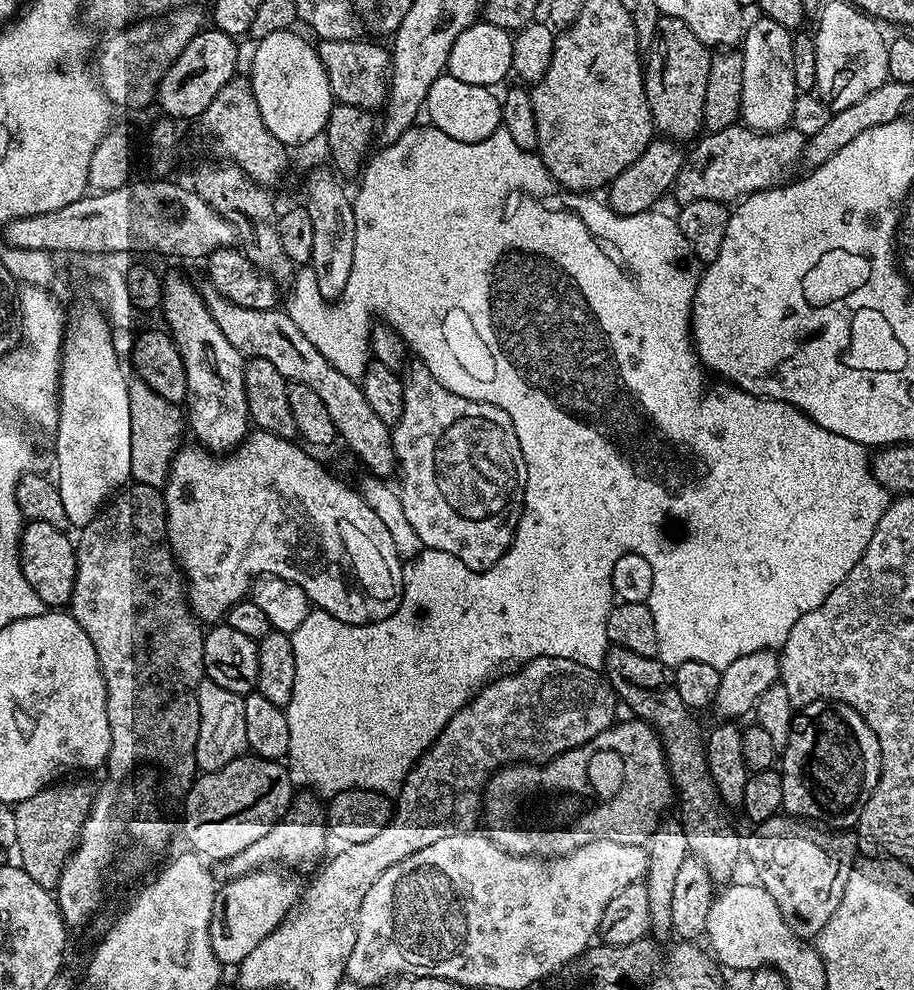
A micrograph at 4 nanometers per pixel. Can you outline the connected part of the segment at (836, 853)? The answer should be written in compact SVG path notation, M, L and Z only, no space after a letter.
M787 814L770 818L751 830L753 832L746 836L746 860L748 856L756 871L755 879L774 898L793 935L804 942L811 941L820 933L822 926L830 922L834 910L838 910L838 902L842 902L842 890L846 890L850 870L858 859L855 835L848 830L829 830Z

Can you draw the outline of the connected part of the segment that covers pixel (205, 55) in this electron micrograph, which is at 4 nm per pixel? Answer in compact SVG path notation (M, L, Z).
M215 26L201 30L188 43L186 50L182 50L182 54L174 58L174 66L166 70L158 86L155 103L160 104L161 110L164 111L161 113L176 122L192 120L195 116L196 119L203 117L206 106L214 102L218 90L222 90L222 86L226 86L226 82L230 82L232 77L237 75L236 44L233 37L222 34Z

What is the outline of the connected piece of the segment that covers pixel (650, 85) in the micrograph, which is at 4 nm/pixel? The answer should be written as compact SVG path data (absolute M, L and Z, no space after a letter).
M661 15L656 24L652 47L647 49L644 64L644 89L650 106L652 123L661 137L677 142L692 142L704 128L706 78L710 78L713 53L686 22Z

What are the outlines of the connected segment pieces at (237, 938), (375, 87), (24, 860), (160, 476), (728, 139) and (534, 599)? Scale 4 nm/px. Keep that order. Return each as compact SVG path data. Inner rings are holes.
M279 871L248 872L219 885L210 922L210 938L221 965L239 966L246 954L250 954L250 950L254 950L254 946L258 946L258 942L273 932L296 907L302 896L301 886L276 872Z
M360 39L320 40L315 50L320 55L332 95L339 103L376 110L385 103L388 95L390 56L385 45L383 48L380 44Z
M53 783L38 794L34 794L34 798L26 798L14 808L14 822L18 825L14 848L15 851L20 851L19 867L24 868L26 874L30 874L30 878L34 878L34 882L38 882L38 886L49 890L55 889L56 883L60 881L65 862L76 851L76 845L80 842L80 831L92 810L94 799L94 791L92 792L92 788L88 784L60 783Z
M138 378L128 385L130 392L130 466L132 480L138 484L149 484L160 488L168 479L168 468L176 457L176 436L186 432L186 416L177 405L166 402L146 382Z
M740 122L726 130L701 135L687 149L684 165L676 179L674 197L677 205L695 200L736 202L755 192L783 185L793 175L792 167L801 163L805 143L806 137L791 126L781 128L779 132L755 132Z
M413 126L403 132L394 143L383 149L384 153L380 156L381 178L388 180L392 172L400 172L400 188L360 188L356 196L354 192L351 197L356 227L354 266L350 266L350 278L343 281L344 290L340 292L340 298L331 302L325 300L318 290L314 270L311 266L304 266L295 273L296 290L288 313L294 318L294 326L314 336L312 340L318 354L322 354L334 370L342 370L346 378L359 381L368 368L369 340L374 323L372 315L376 315L404 339L407 351L413 357L416 355L415 359L424 364L442 386L462 398L506 410L506 414L510 414L510 422L514 422L528 467L526 514L520 517L508 552L486 571L474 571L454 554L422 549L418 534L414 534L414 526L410 526L406 518L406 510L402 510L399 491L392 489L391 492L380 478L367 478L358 484L358 491L370 510L374 510L386 530L390 530L390 538L394 538L400 557L421 553L403 563L403 598L394 614L374 623L352 624L316 608L290 634L295 676L294 691L285 708L290 729L286 762L295 787L315 787L324 798L350 789L372 789L387 796L399 793L420 755L436 740L450 718L484 686L481 680L476 680L475 686L468 676L464 676L464 680L452 680L452 684L444 684L444 688L432 688L432 684L428 684L428 676L444 676L452 664L472 664L472 660L476 660L476 664L484 664L480 672L496 674L506 663L519 666L539 656L549 656L566 658L587 668L603 669L604 656L610 647L606 622L614 607L612 575L618 558L633 552L646 558L654 570L650 607L654 614L654 630L658 630L658 658L661 662L669 666L682 662L706 662L722 670L730 666L730 662L742 658L742 654L754 654L783 645L784 637L790 634L794 622L798 622L802 614L810 614L810 610L822 606L834 586L841 584L846 574L854 570L858 558L862 558L866 546L870 546L870 538L874 538L878 518L882 518L890 503L888 489L877 482L872 472L870 452L865 445L850 442L842 434L834 434L818 426L818 422L799 412L792 404L755 396L727 382L708 384L706 369L692 343L692 303L696 297L698 264L690 243L683 237L672 216L668 217L661 210L619 216L603 199L595 200L595 195L569 192L548 173L539 155L522 151L506 131L499 130L484 141L467 144L447 137L433 126L420 127ZM452 652L460 652L460 656L468 652L468 660L460 660L460 656L452 656ZM392 684L414 684L418 690L428 690L428 696L420 696L420 700L404 700L404 704L388 704L386 692ZM408 704L424 704L424 728L408 728L408 720L404 720L408 712L400 712L400 708L408 708Z

